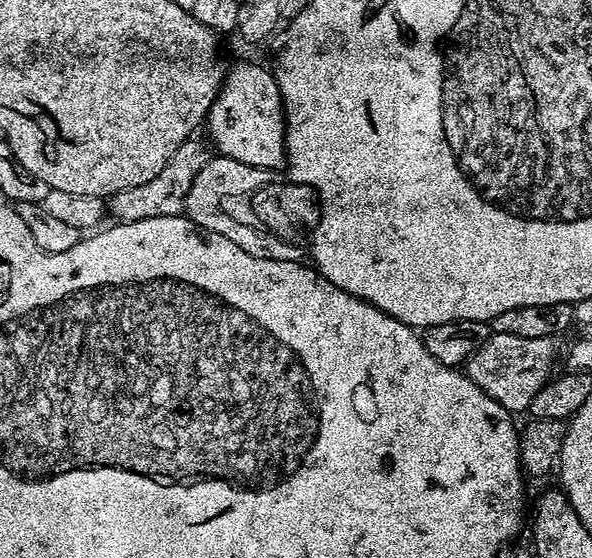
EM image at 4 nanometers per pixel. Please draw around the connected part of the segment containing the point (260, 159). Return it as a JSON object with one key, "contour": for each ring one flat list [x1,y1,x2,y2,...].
{"contour":[[238,64,230,68,206,115,204,128,210,131,218,147,217,155,244,162,244,166,281,169,286,163,286,121,273,71,262,64]]}

